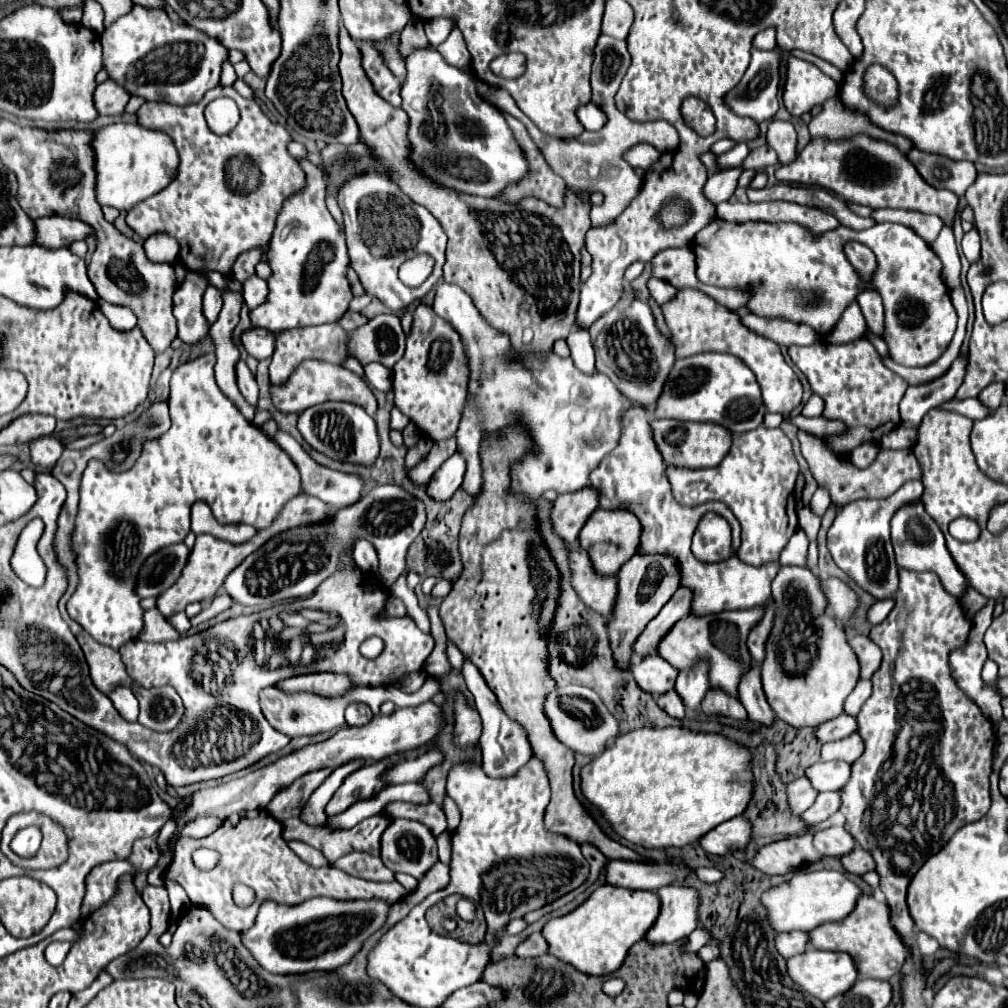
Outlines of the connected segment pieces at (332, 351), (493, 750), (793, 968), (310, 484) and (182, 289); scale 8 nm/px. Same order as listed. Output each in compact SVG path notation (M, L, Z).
M333 323L333 325L311 325L305 329L291 329L285 333L277 335L277 347L269 365L269 373L271 373L271 383L281 385L289 379L291 371L297 367L299 361L307 359L307 357L317 357L323 361L331 361L331 363L341 363L347 357L347 349L345 349L345 331Z
M469 657L463 659L461 675L465 677L467 689L471 691L473 699L475 699L475 707L477 707L481 719L483 719L483 735L481 735L483 765L481 765L481 769L485 771L487 777L493 777L493 779L513 777L513 773L517 773L517 769L521 769L521 765L525 765L531 759L531 745L527 741L525 731L521 729L521 725L513 723L505 715L505 711L501 709L497 697L493 697L493 691L485 685L485 679L481 677L481 673L477 673L477 667L469 661Z
M813 947L787 959L787 973L809 995L821 1001L845 993L857 979L857 969L847 953L817 951Z
M277 431L277 435L273 439L297 465L297 469L301 473L303 493L321 499L325 505L329 505L333 509L347 507L361 497L363 483L359 477L345 475L345 473L327 469L327 467L315 463L289 433Z
M187 273L173 295L173 315L177 319L179 339L191 347L201 343L209 333L209 323L201 311L201 299L207 285L205 275Z

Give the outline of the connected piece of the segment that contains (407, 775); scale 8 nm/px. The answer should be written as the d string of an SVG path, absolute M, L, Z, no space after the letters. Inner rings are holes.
M429 751L419 757L405 757L405 761L399 761L393 765L393 769L387 769L383 775L383 781L389 785L395 783L405 783L405 781L419 781L429 767L441 763L441 753L439 751Z

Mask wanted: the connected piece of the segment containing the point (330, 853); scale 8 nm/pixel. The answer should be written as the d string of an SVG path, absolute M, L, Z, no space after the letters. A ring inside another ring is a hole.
M379 813L379 815L373 815L373 817L357 823L351 829L331 829L329 825L311 827L301 817L293 817L293 819L283 823L283 839L287 839L287 841L289 839L303 841L303 843L319 849L329 859L329 863L335 863L339 857L343 857L343 855L347 855L351 851L365 851L365 853L371 853L371 855L379 855L381 853L381 833L387 829L389 821L391 821L389 815Z

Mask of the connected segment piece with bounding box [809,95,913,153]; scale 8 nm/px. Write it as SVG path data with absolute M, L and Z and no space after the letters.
M831 97L829 101L823 103L823 111L815 115L809 123L809 133L811 137L829 137L829 139L839 139L839 137L849 137L855 133L863 133L875 139L885 139L893 145L897 145L903 153L907 153L913 145L907 141L907 137L889 133L885 129L877 129L867 116L849 110L845 105L841 105L841 97Z

